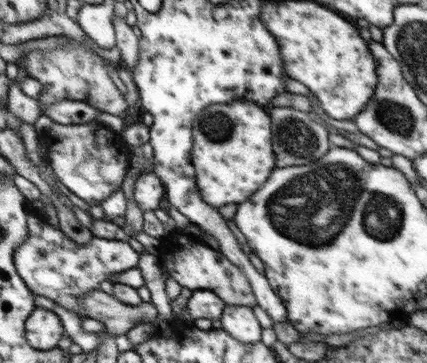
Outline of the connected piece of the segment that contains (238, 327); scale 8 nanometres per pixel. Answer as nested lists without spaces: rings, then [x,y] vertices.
[[[226,305],[220,317],[222,329],[244,344],[261,342],[262,327],[246,305]]]

